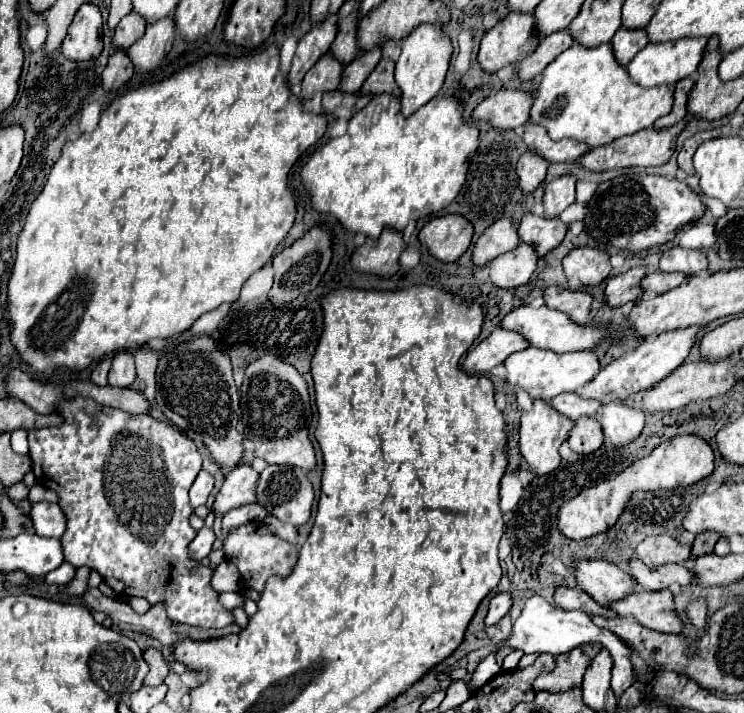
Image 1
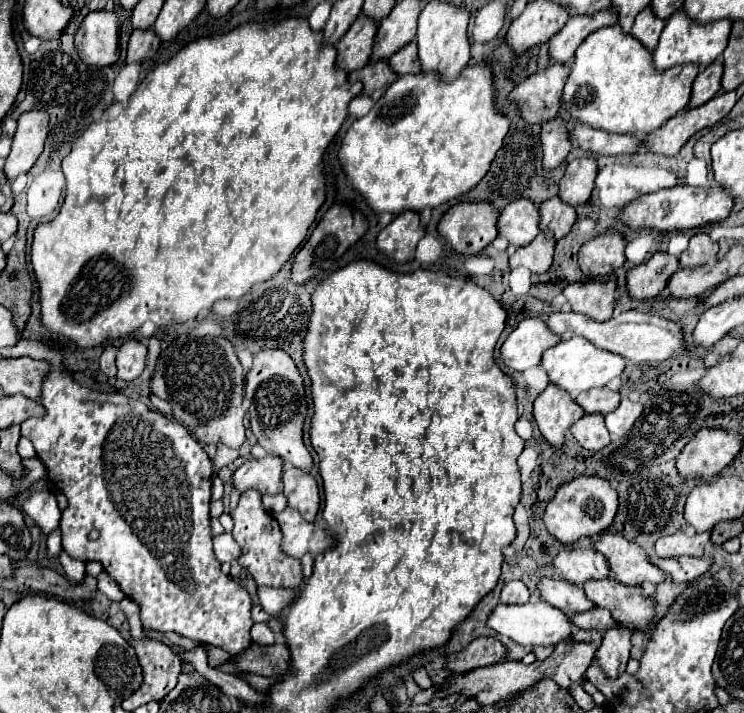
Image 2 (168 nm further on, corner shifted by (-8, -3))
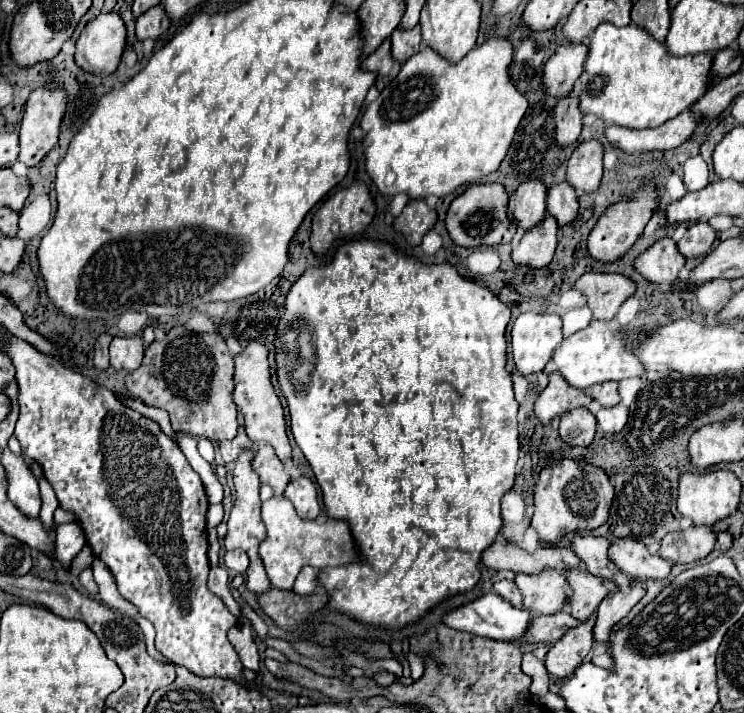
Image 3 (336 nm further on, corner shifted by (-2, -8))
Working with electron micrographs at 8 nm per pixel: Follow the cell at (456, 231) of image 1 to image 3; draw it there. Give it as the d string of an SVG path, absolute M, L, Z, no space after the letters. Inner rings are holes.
M498 183L472 185L462 195L458 195L446 211L446 231L454 241L454 245L482 247L482 245L510 243L512 235L516 233L516 227L508 221L506 203L508 195L506 191L502 191L502 187L498 187Z

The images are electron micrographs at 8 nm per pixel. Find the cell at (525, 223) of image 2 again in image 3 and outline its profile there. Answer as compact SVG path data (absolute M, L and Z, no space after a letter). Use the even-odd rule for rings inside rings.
M532 179L522 183L514 195L510 195L508 213L522 227L524 231L530 231L532 227L540 225L546 217L546 187L540 183L540 179Z

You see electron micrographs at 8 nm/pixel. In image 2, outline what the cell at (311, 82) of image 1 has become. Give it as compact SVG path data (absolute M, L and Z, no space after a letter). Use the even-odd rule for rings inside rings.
M364 14L356 18L352 28L340 38L338 42L338 62L346 72L354 72L368 64L374 36L376 36L376 22Z

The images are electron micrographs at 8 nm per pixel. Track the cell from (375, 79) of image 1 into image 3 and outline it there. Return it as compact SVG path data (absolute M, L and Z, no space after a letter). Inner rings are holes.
M414 27L412 31L406 31L406 29L396 29L392 35L392 57L398 61L398 63L404 63L408 61L412 55L416 55L420 51L420 41L422 41L422 35L418 31L418 27Z

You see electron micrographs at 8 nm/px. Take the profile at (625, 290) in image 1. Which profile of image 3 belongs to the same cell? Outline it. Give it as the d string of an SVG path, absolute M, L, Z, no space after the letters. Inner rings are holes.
M660 239L634 261L634 271L640 273L648 283L668 287L678 279L684 265L686 259L678 255L676 243L672 239Z

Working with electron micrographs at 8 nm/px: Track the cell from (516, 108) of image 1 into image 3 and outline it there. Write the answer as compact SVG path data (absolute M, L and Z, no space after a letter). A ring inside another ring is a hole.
M586 45L560 47L544 67L542 89L554 99L564 99L572 91L578 75L582 73L582 63L586 59Z

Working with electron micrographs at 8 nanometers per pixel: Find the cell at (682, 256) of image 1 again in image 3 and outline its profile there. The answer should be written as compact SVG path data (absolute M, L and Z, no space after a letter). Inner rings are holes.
M694 223L678 241L678 251L686 259L698 259L712 249L714 239L716 239L716 231L708 223Z

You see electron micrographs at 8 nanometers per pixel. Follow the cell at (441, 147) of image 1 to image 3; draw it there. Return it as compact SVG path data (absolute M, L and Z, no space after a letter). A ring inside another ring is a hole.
M490 37L456 65L448 63L440 55L434 55L428 47L422 47L414 59L408 59L402 65L398 77L378 95L374 103L368 105L360 119L360 129L364 131L362 149L366 173L380 195L394 197L404 193L410 199L428 199L432 195L446 197L458 187L476 183L480 177L494 173L500 167L528 109L526 97L520 95L508 79L510 59L512 45L506 39Z

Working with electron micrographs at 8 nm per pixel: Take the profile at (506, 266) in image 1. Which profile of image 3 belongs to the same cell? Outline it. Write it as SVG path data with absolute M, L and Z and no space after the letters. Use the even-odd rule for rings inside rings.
M546 215L546 219L530 229L530 233L524 233L520 243L512 249L512 261L526 269L542 269L552 261L556 241L558 225L554 223L554 217Z

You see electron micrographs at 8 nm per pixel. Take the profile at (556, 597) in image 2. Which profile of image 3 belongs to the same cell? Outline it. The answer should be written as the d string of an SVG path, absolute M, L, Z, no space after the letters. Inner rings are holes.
M546 569L540 575L516 575L516 585L522 591L524 605L536 615L552 615L562 611L570 601L570 585L566 575Z

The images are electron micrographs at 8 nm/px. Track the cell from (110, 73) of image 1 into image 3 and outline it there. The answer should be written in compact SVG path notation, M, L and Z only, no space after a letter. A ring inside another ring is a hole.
M152 7L150 11L142 13L142 17L136 19L136 37L138 41L146 39L158 39L162 33L166 33L170 27L166 13L160 7Z

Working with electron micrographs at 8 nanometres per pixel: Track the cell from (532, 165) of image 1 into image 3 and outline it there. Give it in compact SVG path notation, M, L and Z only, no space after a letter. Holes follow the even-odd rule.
M570 93L566 99L560 99L554 107L554 141L560 147L572 145L580 131L582 131L582 113L578 111L578 99L574 99L574 93Z

